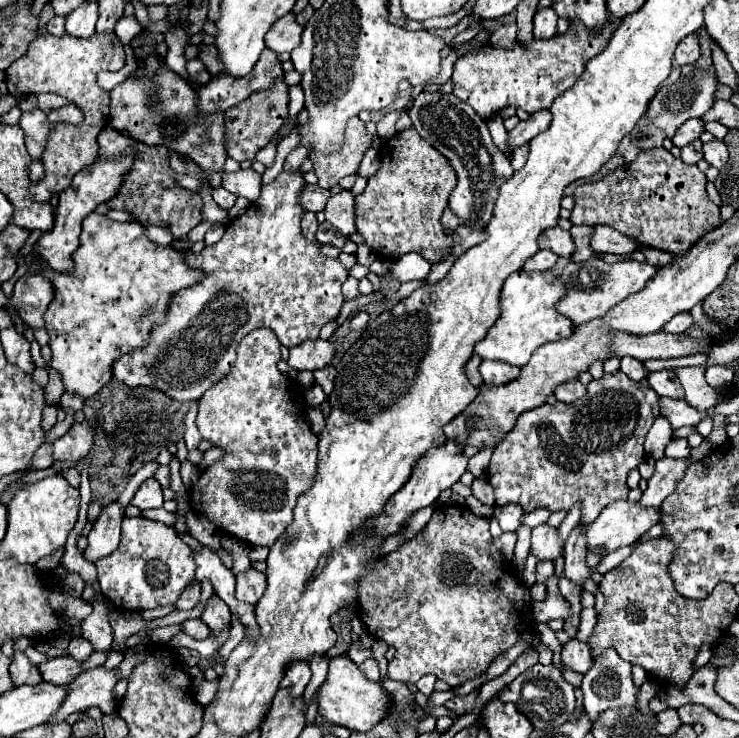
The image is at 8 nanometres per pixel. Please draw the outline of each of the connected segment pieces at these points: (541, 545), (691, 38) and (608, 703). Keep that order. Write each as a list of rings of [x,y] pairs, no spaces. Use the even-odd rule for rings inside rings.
[[[538,525],[532,529],[530,553],[538,557],[538,561],[556,561],[560,557],[560,541],[558,531],[550,525]]]
[[[688,35],[684,37],[684,41],[680,41],[680,45],[676,47],[674,53],[674,65],[692,65],[696,63],[696,59],[700,57],[700,47],[698,47],[698,37],[696,35]]]
[[[606,649],[600,657],[594,659],[592,667],[582,679],[584,691],[584,711],[590,721],[596,721],[600,713],[606,709],[620,709],[620,707],[638,707],[638,691],[640,687],[632,681],[632,665],[614,653],[614,649]]]

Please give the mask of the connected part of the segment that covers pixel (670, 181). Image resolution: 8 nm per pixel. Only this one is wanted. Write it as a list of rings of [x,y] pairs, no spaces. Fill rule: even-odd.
[[[662,147],[640,151],[634,161],[616,167],[600,181],[578,185],[574,191],[574,199],[576,205],[570,217],[572,225],[610,225],[642,247],[654,247],[668,253],[688,251],[700,237],[722,223],[720,209],[706,195],[706,175],[696,165],[688,165],[682,159],[676,159]]]

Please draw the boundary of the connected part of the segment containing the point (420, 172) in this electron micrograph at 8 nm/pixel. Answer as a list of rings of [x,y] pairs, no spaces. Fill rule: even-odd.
[[[414,127],[396,133],[394,137],[386,139],[382,143],[384,149],[380,149],[380,167],[378,171],[368,179],[366,189],[354,197],[354,219],[356,229],[364,237],[364,243],[380,257],[388,261],[400,259],[404,253],[420,253],[428,263],[444,261],[450,255],[452,249],[452,237],[446,233],[440,225],[440,217],[444,213],[444,207],[448,203],[448,197],[452,189],[456,187],[456,173],[450,167],[448,159],[438,153],[434,147],[430,147]]]

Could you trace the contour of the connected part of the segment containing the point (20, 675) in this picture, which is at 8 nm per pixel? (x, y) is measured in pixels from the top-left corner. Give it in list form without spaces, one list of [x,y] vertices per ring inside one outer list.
[[[22,651],[14,653],[12,665],[10,665],[10,675],[12,675],[12,681],[14,681],[16,687],[20,687],[20,685],[38,685],[42,681],[36,665],[30,663]]]

